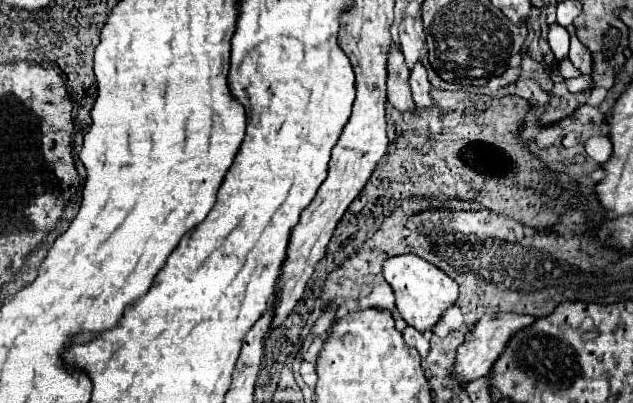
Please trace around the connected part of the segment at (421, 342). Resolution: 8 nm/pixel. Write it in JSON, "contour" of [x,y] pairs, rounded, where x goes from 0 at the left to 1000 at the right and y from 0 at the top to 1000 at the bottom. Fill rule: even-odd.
{"contour":[[[645,809],[635,829],[638,829],[638,844],[641,844],[648,859],[654,859],[654,864],[664,873],[664,883],[667,883],[667,888],[673,888],[673,883],[676,883],[679,849],[673,844],[673,834],[670,834],[667,824],[660,824],[660,819],[654,819],[651,809]]]}

